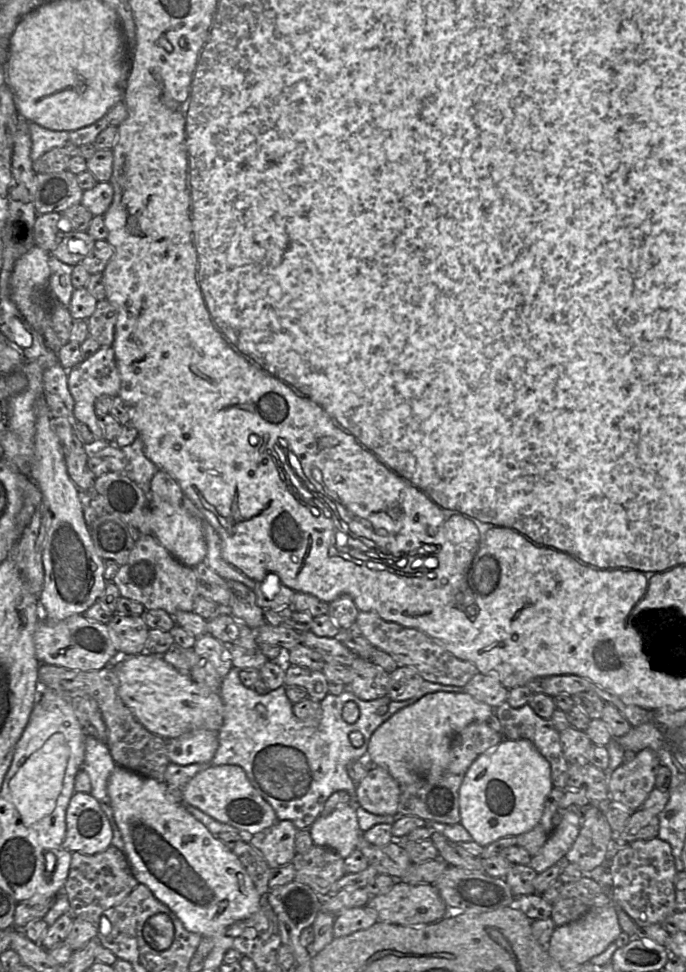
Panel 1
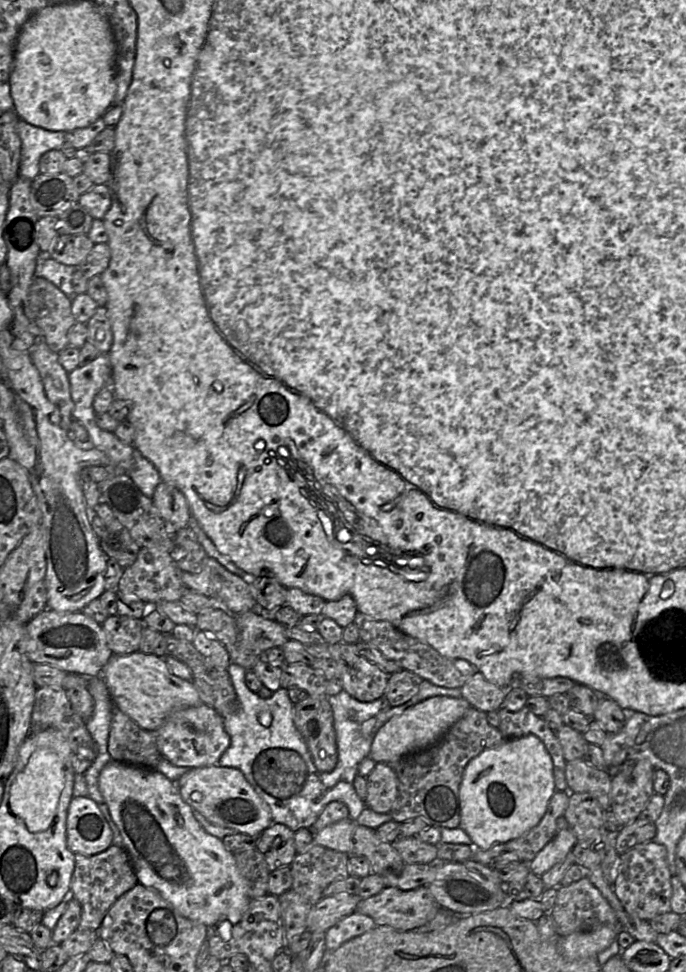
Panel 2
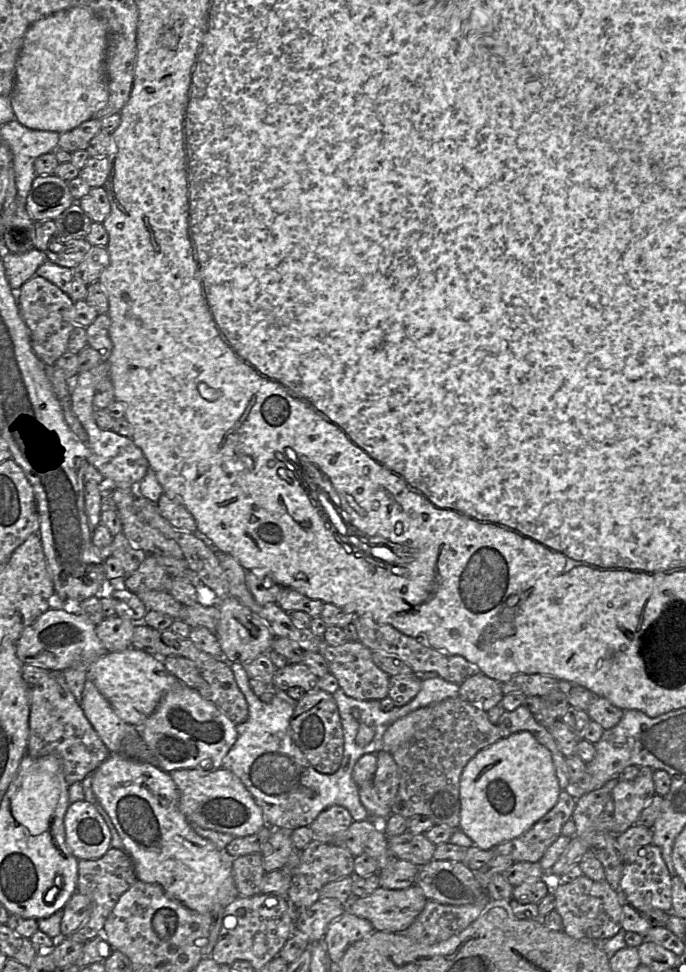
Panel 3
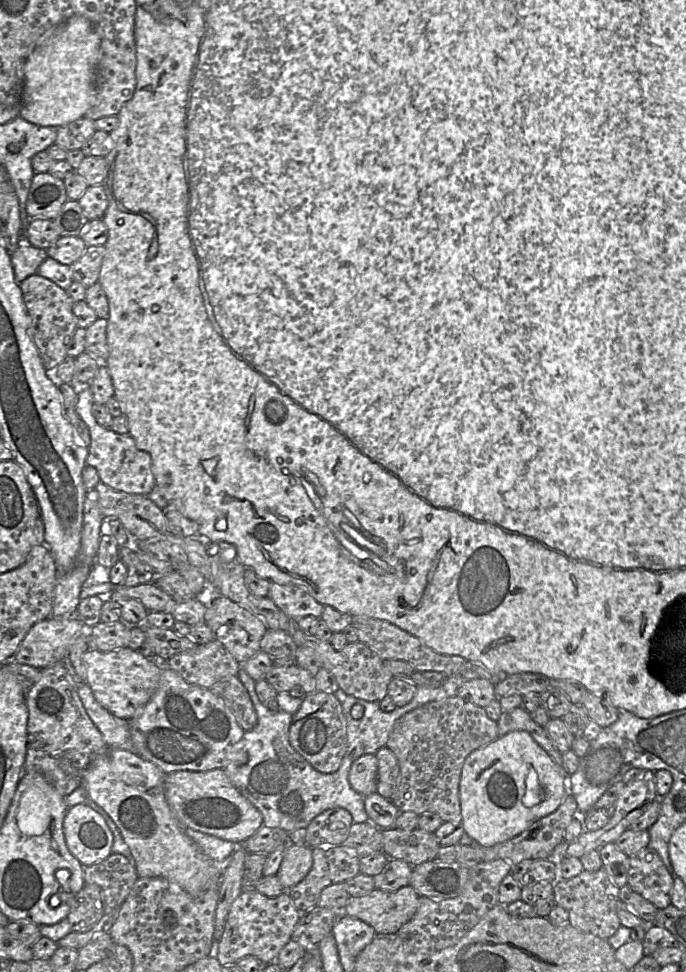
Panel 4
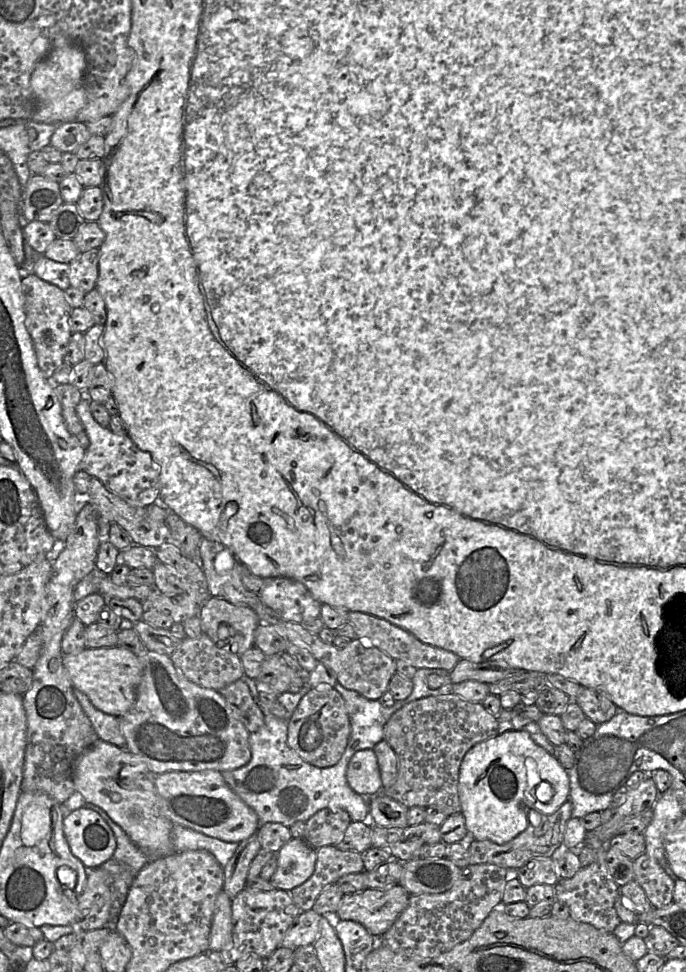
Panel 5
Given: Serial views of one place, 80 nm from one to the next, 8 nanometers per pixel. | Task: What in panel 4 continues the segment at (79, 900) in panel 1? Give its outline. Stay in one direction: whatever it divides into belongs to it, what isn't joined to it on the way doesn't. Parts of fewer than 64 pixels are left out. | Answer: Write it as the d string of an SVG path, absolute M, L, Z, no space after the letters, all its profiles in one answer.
M111 853L104 860L84 867L83 873L85 883L95 884L100 888L103 901L103 914L101 919L91 929L84 932L71 931L69 934L56 942L58 946L68 947L75 950L79 950L85 946L95 935L109 932L111 926L117 918L123 902L138 879L131 857L128 858L122 854L116 853Z

